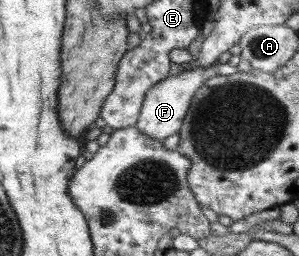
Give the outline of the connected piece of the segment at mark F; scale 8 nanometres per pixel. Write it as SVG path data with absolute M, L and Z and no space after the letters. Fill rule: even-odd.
M217 63L209 66L209 68L193 65L187 67L182 72L178 70L177 73L177 70L175 70L173 74L165 77L165 80L158 82L149 89L144 100L143 109L141 110L139 123L137 123L136 127L145 136L149 136L153 140L159 140L159 142L163 142L174 134L180 134L185 119L187 119L187 114L191 111L192 102L196 98L196 94L204 88L208 80L212 80L218 74L219 68L217 68Z

